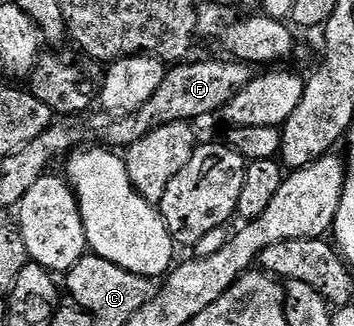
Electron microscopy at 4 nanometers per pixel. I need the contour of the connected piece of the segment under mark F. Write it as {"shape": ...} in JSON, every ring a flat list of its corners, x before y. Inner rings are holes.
{"shape":[[210,58,207,62,194,61,183,60,171,65,164,80,160,80,160,88,152,92,148,104,144,104,139,110,133,110,131,114,111,117,111,122,102,130,101,141,110,148,125,148,148,136,148,132,164,128,164,124,193,123,194,118,202,118,205,114,217,115,226,107,228,100,232,100,232,96,239,94,250,83,252,70,247,63,233,60,221,62,218,58]]}

